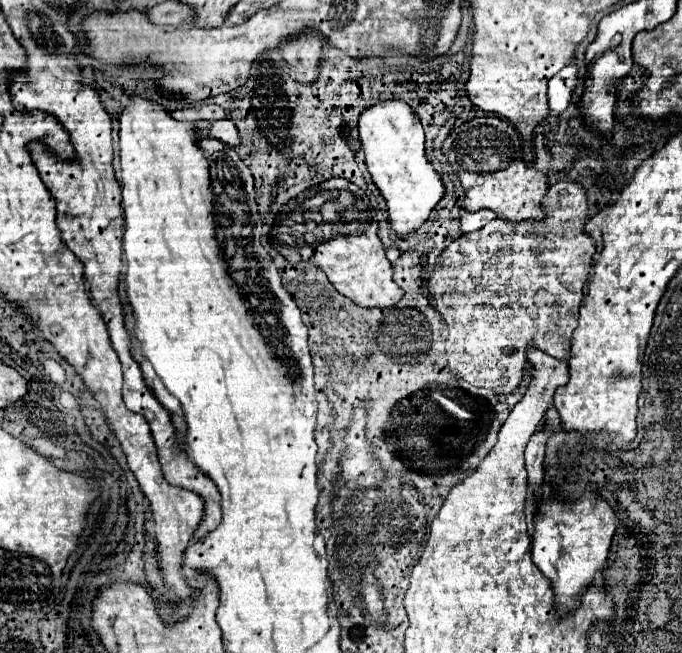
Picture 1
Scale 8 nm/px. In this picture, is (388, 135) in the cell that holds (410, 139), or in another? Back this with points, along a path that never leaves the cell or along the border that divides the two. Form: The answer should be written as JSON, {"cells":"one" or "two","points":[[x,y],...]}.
{"cells":"one","points":[[399,137]]}

